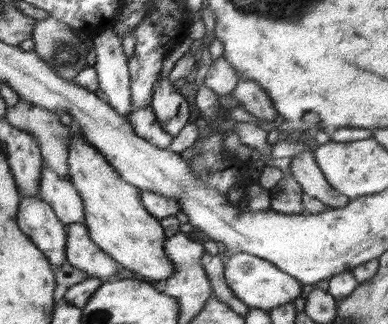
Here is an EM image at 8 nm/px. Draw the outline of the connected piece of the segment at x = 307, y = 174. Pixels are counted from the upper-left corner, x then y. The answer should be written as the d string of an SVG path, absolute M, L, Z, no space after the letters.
M306 150L296 156L292 156L289 165L289 173L296 179L304 193L317 198L328 208L342 208L346 206L351 198L346 198L345 194L333 189L317 162L314 160L313 152Z

